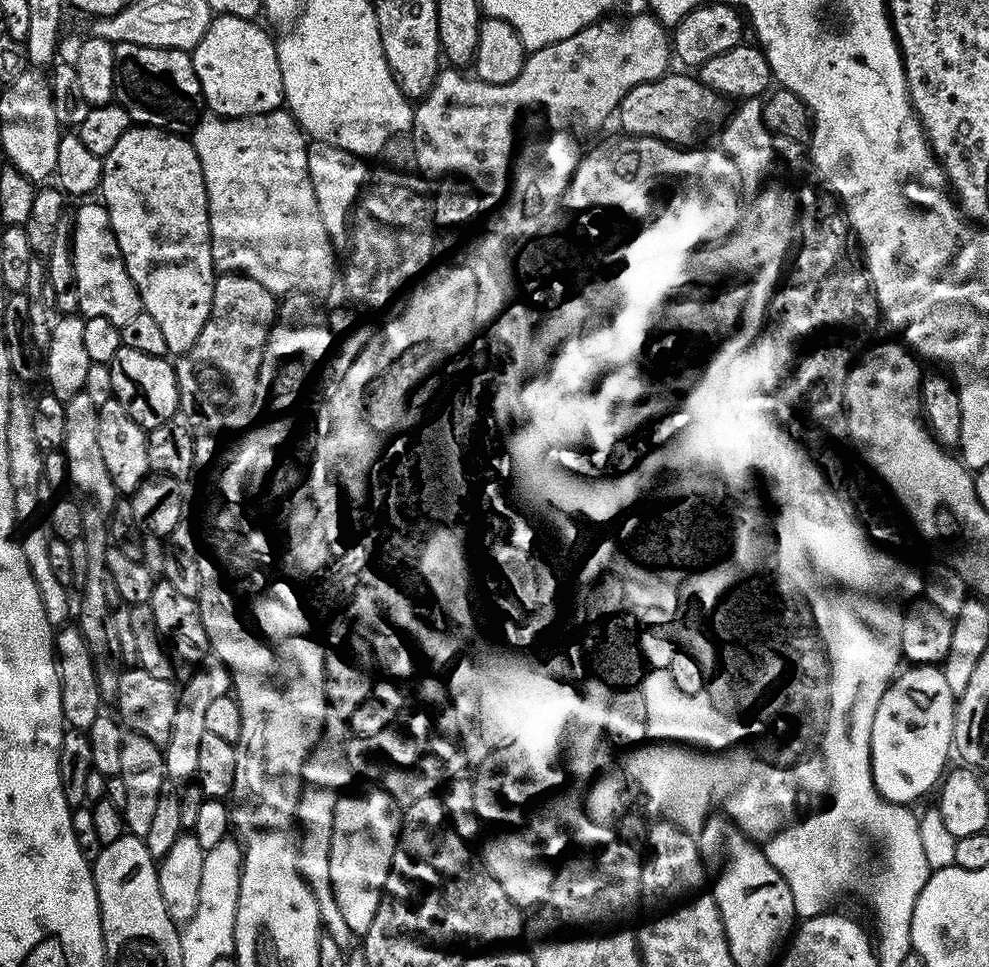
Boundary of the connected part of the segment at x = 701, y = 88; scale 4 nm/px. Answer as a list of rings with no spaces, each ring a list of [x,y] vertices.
[[[674,72],[634,86],[634,90],[622,98],[618,109],[621,133],[635,137],[649,136],[668,144],[688,146],[693,143],[692,136],[698,135],[700,128],[707,124],[723,125],[730,111],[729,101],[706,87],[695,75],[683,76],[680,72]]]

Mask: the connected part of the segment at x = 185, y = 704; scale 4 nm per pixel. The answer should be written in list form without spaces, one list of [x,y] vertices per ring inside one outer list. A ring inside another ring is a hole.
[[[204,662],[193,671],[189,680],[183,681],[176,698],[174,723],[170,729],[170,742],[163,745],[164,770],[169,781],[188,782],[198,770],[198,749],[202,746],[202,734],[206,734],[206,709],[217,698],[229,695],[232,678],[227,668],[219,662]]]

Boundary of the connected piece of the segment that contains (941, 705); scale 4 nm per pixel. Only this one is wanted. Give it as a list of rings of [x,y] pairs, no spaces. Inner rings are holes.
[[[935,664],[905,667],[886,694],[882,694],[882,702],[878,702],[878,711],[874,714],[874,730],[870,730],[870,754],[874,786],[891,804],[915,805],[915,800],[922,799],[931,788],[933,791],[939,785],[949,767],[948,752],[950,756],[954,748],[952,731],[956,701],[957,697],[953,696],[944,677],[943,667]]]

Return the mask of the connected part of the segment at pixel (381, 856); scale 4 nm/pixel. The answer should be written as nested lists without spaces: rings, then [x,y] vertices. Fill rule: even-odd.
[[[375,786],[365,788],[368,788],[365,792],[348,790],[337,795],[330,842],[330,895],[336,899],[336,908],[345,926],[357,934],[368,932],[370,922],[374,922],[392,865],[398,831],[398,812],[394,801],[387,792]]]

